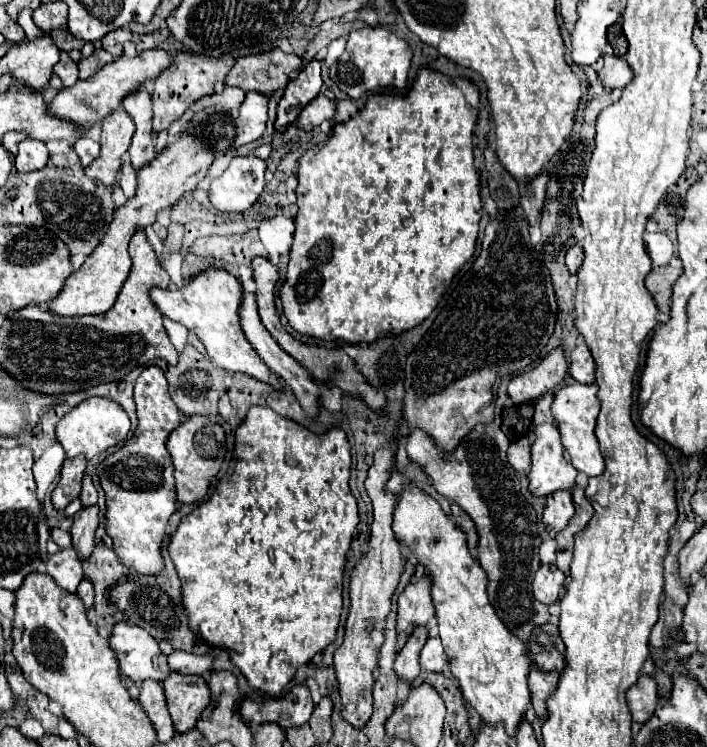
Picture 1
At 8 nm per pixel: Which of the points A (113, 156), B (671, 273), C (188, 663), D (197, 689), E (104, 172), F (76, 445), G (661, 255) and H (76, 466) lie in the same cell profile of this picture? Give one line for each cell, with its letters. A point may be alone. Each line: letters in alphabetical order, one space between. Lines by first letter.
A E
B
C
D
F
G
H

